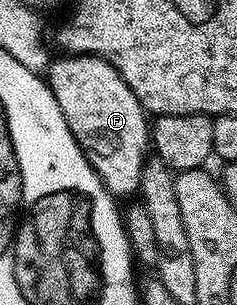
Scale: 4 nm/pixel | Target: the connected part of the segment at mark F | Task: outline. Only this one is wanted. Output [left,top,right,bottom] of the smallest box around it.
[47,54,151,197]

